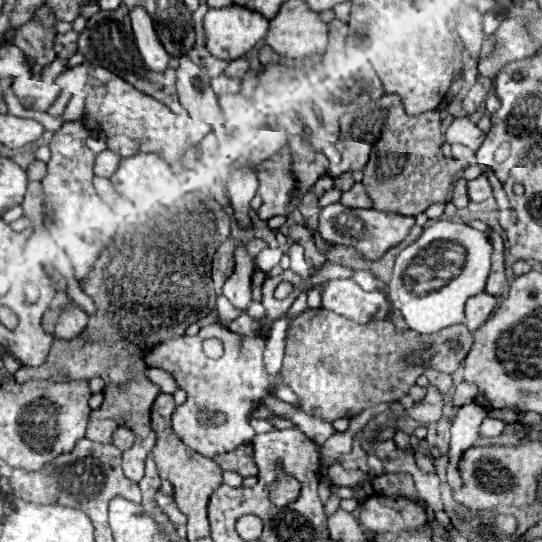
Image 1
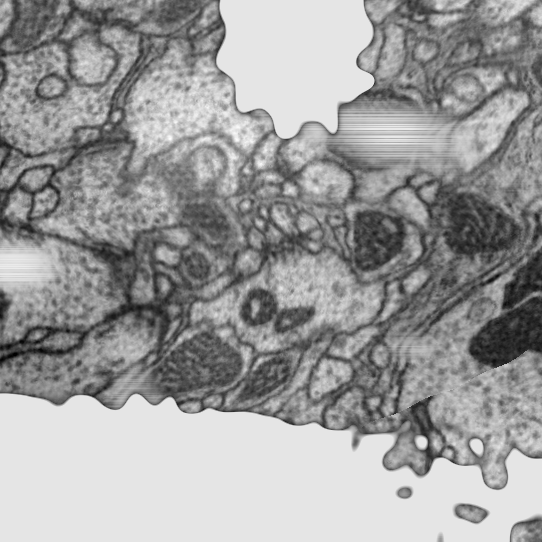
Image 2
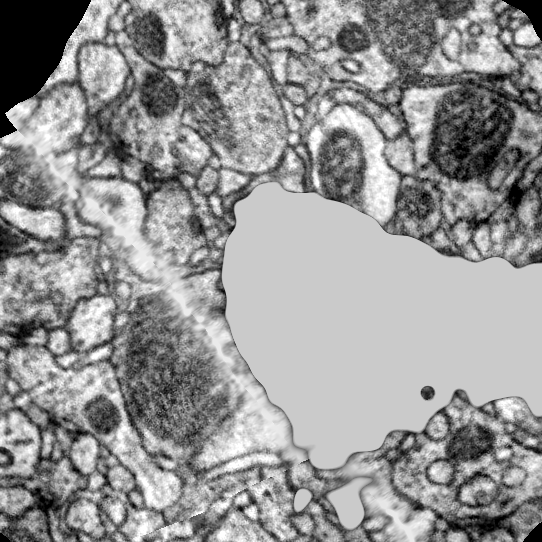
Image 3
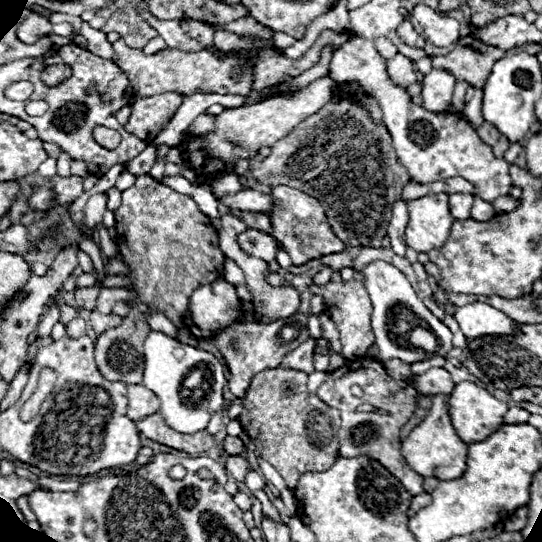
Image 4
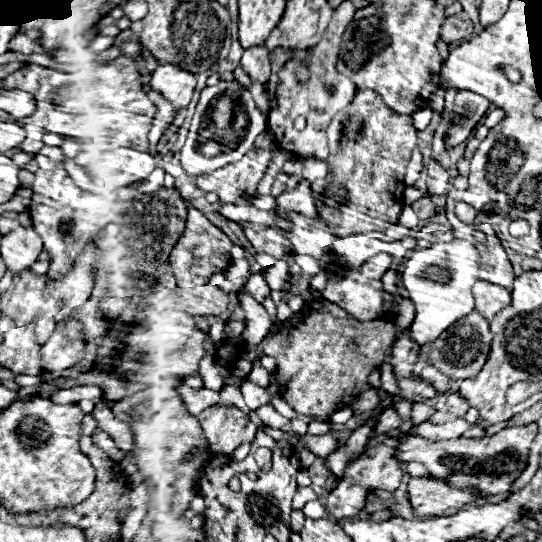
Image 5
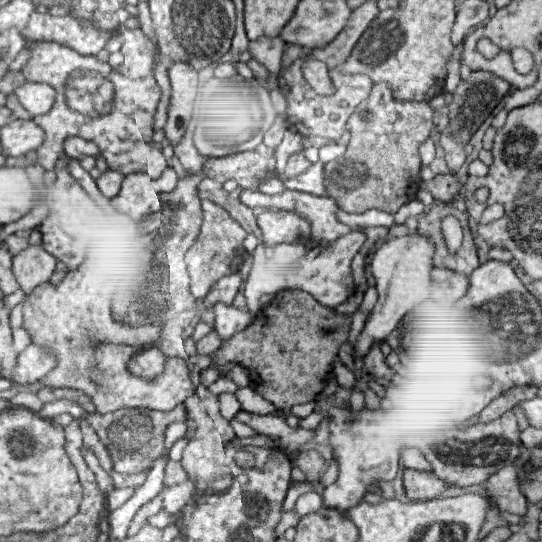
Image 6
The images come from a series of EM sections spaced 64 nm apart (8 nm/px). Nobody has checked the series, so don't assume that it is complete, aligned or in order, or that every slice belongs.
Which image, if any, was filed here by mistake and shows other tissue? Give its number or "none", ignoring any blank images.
2

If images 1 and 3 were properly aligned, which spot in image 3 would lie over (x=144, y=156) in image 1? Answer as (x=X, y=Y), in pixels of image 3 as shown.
(x=73, y=307)

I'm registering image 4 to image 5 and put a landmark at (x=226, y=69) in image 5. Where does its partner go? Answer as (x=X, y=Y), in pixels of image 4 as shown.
(x=450, y=359)

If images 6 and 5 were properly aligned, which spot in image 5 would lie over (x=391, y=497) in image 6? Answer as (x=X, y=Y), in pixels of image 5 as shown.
(x=391, y=514)

